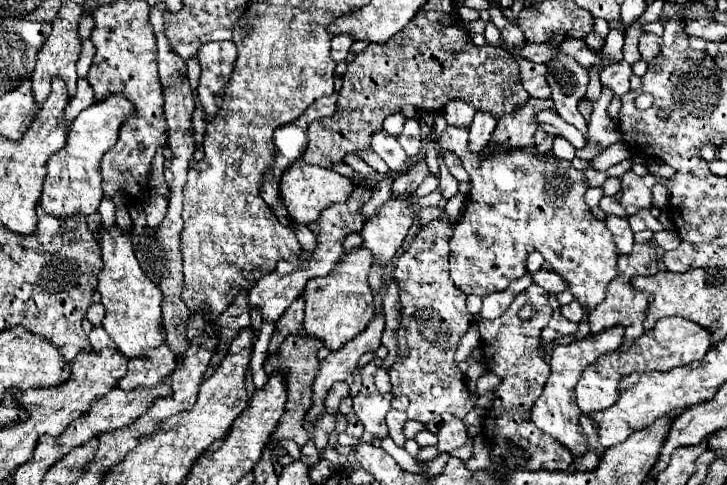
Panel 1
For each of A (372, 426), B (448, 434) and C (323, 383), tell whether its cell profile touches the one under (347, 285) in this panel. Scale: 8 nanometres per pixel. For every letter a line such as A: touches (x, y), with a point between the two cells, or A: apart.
A: apart
B: apart
C: touches (354, 336)

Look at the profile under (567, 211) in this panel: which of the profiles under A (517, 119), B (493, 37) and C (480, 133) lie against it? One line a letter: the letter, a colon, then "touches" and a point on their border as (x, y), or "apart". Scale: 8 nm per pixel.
A: touches (511, 147)
B: apart
C: touches (468, 142)

